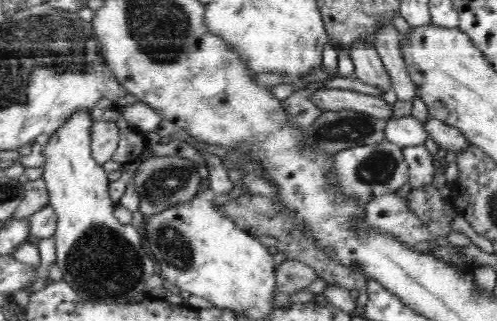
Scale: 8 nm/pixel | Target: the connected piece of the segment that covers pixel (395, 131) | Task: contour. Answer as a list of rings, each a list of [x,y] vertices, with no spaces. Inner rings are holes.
[[[412,115],[399,120],[387,120],[385,139],[401,148],[421,146],[425,144],[427,137],[423,122],[416,120]]]

